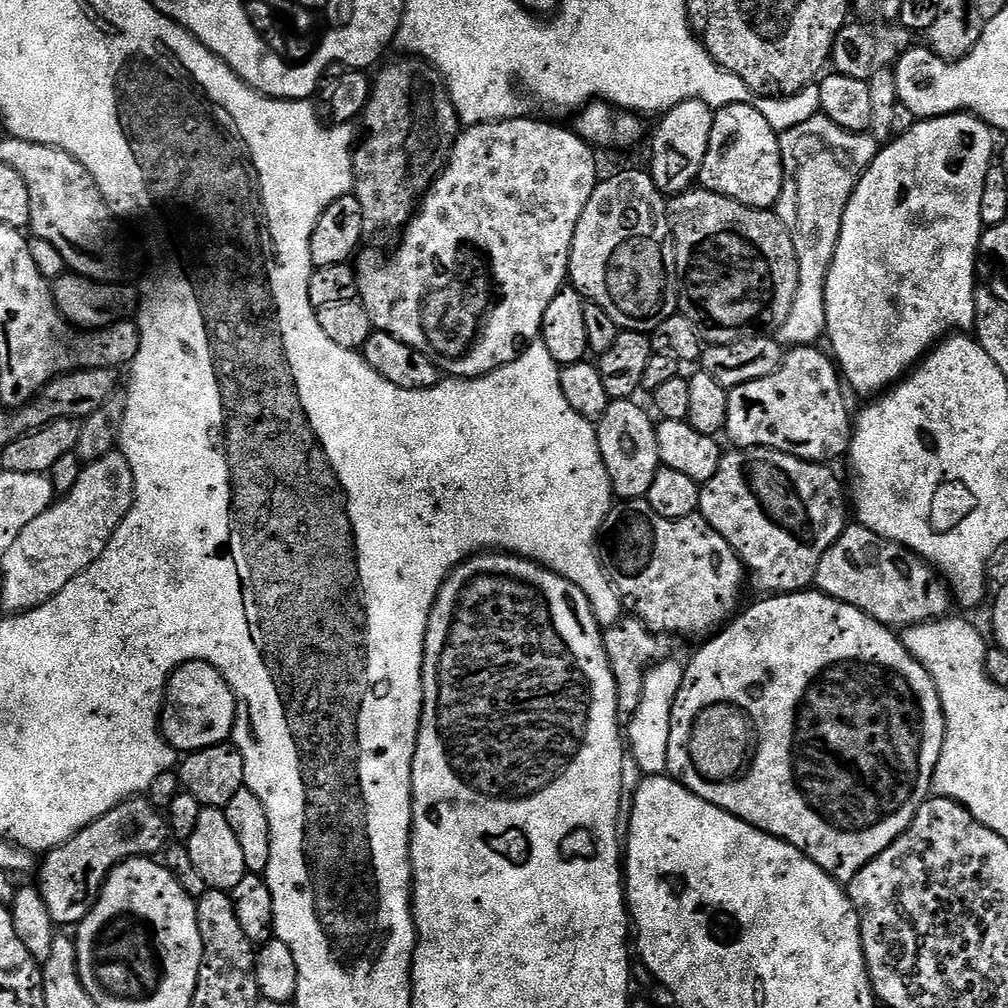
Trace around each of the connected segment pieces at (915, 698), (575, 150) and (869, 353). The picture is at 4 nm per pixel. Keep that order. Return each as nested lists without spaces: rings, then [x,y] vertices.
[[[819,590],[772,594],[760,598],[753,608],[746,608],[704,642],[709,644],[702,645],[692,661],[687,661],[682,686],[678,698],[674,698],[674,710],[670,714],[668,772],[673,780],[680,781],[698,798],[802,850],[802,854],[826,870],[826,874],[846,886],[912,825],[918,810],[929,799],[946,730],[940,695],[930,674],[906,650],[903,639],[889,625],[870,618],[861,608],[843,604]]]
[[[517,118],[495,120],[489,124],[467,125],[454,142],[452,152],[448,155],[448,163],[444,165],[432,187],[424,193],[424,199],[420,201],[412,219],[409,220],[408,227],[403,229],[396,253],[387,260],[382,253],[365,247],[355,261],[356,277],[360,283],[358,299],[364,305],[366,314],[370,314],[373,329],[390,334],[406,342],[406,346],[426,354],[426,358],[435,362],[441,373],[452,378],[475,380],[478,376],[486,376],[489,372],[514,362],[525,350],[532,347],[535,340],[541,339],[540,331],[546,306],[554,302],[554,298],[568,280],[574,230],[578,226],[578,218],[582,218],[582,210],[586,210],[586,202],[590,202],[590,194],[594,194],[598,183],[595,154],[597,155],[593,145],[587,144],[571,127],[559,128],[558,125],[547,124],[544,120]]]
[[[958,112],[951,116],[936,116],[932,120],[920,120],[919,122],[913,123],[909,132],[897,135],[891,142],[885,143],[883,147],[877,151],[876,157],[872,159],[872,165],[864,171],[864,177],[858,182],[858,186],[854,190],[854,194],[846,206],[846,214],[842,218],[842,234],[838,238],[834,262],[830,266],[828,277],[826,278],[826,341],[828,340],[829,344],[827,347],[834,357],[834,363],[842,377],[843,383],[847,385],[849,389],[852,387],[856,392],[876,392],[872,394],[883,393],[885,390],[893,387],[897,382],[903,380],[905,376],[909,375],[912,369],[949,334],[963,333],[965,330],[971,329],[973,325],[975,325],[974,298],[976,297],[976,289],[978,287],[978,281],[976,281],[976,252],[979,253],[981,251],[980,238],[982,229],[984,228],[984,223],[982,222],[982,190],[986,186],[986,170],[990,170],[990,166],[994,159],[994,153],[992,153],[992,136],[994,136],[993,129],[989,128],[983,120],[966,112]]]

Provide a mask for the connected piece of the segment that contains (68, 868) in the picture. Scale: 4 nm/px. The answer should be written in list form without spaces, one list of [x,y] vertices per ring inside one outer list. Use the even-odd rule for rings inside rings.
[[[148,798],[124,800],[114,810],[102,814],[66,843],[43,853],[38,864],[38,887],[50,918],[58,926],[78,926],[90,914],[102,886],[117,864],[124,860],[156,858],[169,847],[170,829],[165,813]]]

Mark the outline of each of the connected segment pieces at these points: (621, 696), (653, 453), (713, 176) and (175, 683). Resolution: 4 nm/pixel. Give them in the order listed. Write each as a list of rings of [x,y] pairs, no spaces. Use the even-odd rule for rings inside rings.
[[[622,618],[617,624],[605,627],[604,649],[610,662],[610,670],[616,687],[616,713],[620,716],[621,725],[627,726],[636,719],[638,706],[642,702],[644,673],[662,660],[673,655],[673,641],[663,634],[651,632],[642,621],[635,618]]]
[[[635,399],[611,401],[606,414],[602,414],[596,424],[598,450],[602,454],[612,491],[621,501],[645,499],[650,490],[650,482],[654,482],[654,474],[662,467],[656,424],[653,417],[648,417],[636,403]]]
[[[731,104],[715,109],[710,130],[710,146],[702,162],[699,187],[734,198],[751,208],[775,209],[784,185],[780,138],[754,110],[752,104]]]
[[[201,660],[183,661],[168,679],[168,691],[158,716],[158,727],[168,745],[180,754],[197,752],[225,743],[233,735],[235,726],[236,694],[220,669]]]

